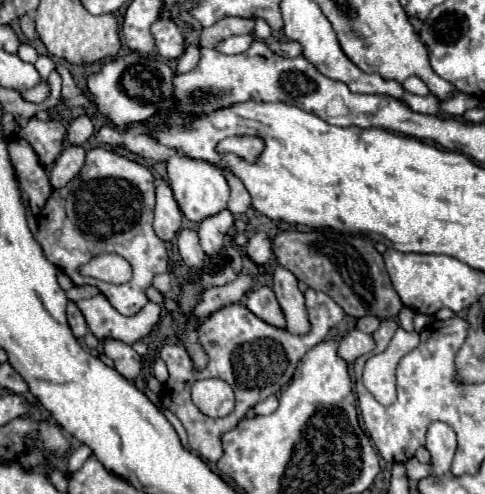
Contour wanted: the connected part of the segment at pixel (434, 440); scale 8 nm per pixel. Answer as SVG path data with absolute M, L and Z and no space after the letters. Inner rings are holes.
M432 422L426 436L426 450L432 456L432 476L440 478L448 474L452 458L458 446L456 432L444 422Z

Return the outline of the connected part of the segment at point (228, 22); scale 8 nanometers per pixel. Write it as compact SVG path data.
M226 16L224 20L218 20L216 24L202 28L200 34L200 46L206 48L214 48L216 42L234 36L234 34L250 34L254 30L254 20L246 20L246 18L234 18L234 16Z

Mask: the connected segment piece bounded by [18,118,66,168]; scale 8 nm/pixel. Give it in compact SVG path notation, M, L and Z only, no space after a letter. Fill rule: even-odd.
M30 118L30 122L18 132L18 136L24 138L36 150L40 164L44 168L50 168L56 156L62 152L64 134L66 134L66 128L60 122L56 120L40 122L36 118Z

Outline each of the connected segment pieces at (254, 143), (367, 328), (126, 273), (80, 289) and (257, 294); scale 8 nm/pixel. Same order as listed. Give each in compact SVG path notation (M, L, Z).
M228 136L220 144L216 144L216 152L220 154L236 154L242 160L254 164L264 150L264 140L258 136Z
M364 316L364 318L360 318L360 320L356 322L356 328L358 328L360 332L372 334L372 332L376 332L376 328L380 328L380 320L378 320L376 316Z
M100 254L94 256L88 264L84 264L80 268L80 272L84 276L92 276L104 282L114 282L114 284L122 284L128 282L132 276L132 268L130 264L116 254Z
M72 286L70 290L66 290L66 296L72 300L72 302L78 302L82 298L92 298L96 296L98 290L94 286Z
M262 286L262 288L256 288L248 294L246 298L246 306L250 312L254 312L260 320L272 324L272 326L286 326L286 320L284 320L284 314L282 314L282 308L276 300L276 294L272 288L268 286Z

